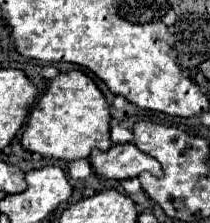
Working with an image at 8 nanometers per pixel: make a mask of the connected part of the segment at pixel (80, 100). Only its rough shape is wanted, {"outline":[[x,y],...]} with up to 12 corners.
{"outline":[[61,71],[31,107],[25,151],[65,163],[111,147],[109,105]]}

